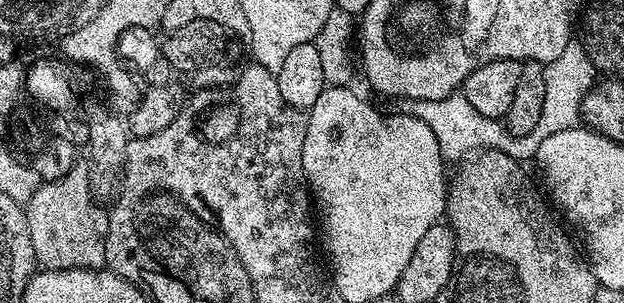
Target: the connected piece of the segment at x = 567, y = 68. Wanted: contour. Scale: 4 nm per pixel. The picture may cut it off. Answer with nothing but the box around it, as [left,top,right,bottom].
[408,42,596,162]

